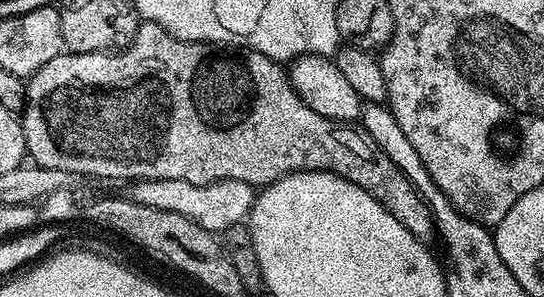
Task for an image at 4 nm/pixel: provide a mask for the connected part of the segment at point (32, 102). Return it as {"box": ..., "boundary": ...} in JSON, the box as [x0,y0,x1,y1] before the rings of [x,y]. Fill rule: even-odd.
{"box":[21,21,435,240],"boundary":[[[140,21],[135,39],[130,46],[120,49],[118,52],[112,54],[71,54],[62,60],[59,58],[49,60],[49,64],[45,64],[36,74],[31,75],[25,86],[25,101],[21,107],[21,121],[25,144],[27,145],[27,158],[36,166],[53,168],[76,176],[88,174],[91,178],[131,178],[130,180],[160,178],[161,180],[185,180],[189,184],[241,180],[254,188],[269,186],[287,174],[296,174],[298,170],[328,170],[331,174],[341,176],[345,180],[365,188],[365,192],[369,192],[369,196],[373,196],[373,200],[377,200],[377,204],[381,204],[381,208],[385,208],[385,212],[389,212],[389,216],[396,218],[400,224],[405,224],[405,228],[409,228],[409,232],[413,232],[413,236],[427,240],[427,237],[432,237],[435,234],[435,221],[431,219],[431,213],[425,204],[425,200],[417,192],[417,188],[413,184],[409,184],[409,180],[399,171],[397,164],[393,164],[393,160],[389,160],[389,156],[385,156],[385,152],[381,152],[375,146],[372,146],[358,129],[355,129],[356,131],[350,130],[353,129],[350,125],[331,121],[325,116],[318,115],[313,108],[307,106],[303,99],[296,94],[288,71],[280,63],[261,52],[247,49],[247,80],[245,80],[247,96],[235,94],[235,92],[229,92],[227,88],[223,88],[221,78],[217,76],[221,64],[215,64],[215,62],[209,64],[207,62],[209,54],[211,54],[211,45],[212,43],[209,42],[186,42],[180,38],[174,38],[172,34],[168,34],[167,30],[161,28],[157,23]]]}

